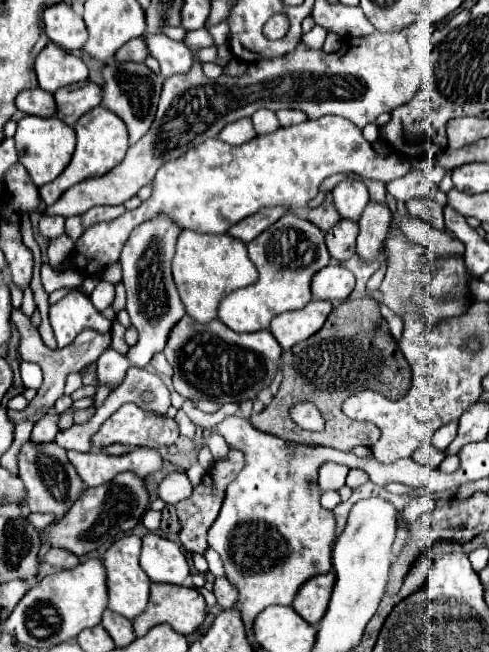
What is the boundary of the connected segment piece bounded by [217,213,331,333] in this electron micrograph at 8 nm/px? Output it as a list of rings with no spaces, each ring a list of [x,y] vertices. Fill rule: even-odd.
[[[285,213],[277,223],[265,229],[249,245],[249,259],[259,271],[257,283],[229,293],[217,309],[217,319],[237,333],[253,333],[269,327],[271,319],[279,313],[303,309],[311,299],[313,275],[329,265],[331,257],[323,241],[323,231],[311,221],[299,219],[293,213]]]

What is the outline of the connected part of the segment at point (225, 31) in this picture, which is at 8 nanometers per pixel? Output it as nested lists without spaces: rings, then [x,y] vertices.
[[[227,21],[217,23],[217,25],[209,27],[209,33],[213,35],[215,43],[217,43],[217,45],[221,45],[221,43],[225,43],[225,41],[227,41],[227,37],[229,37],[229,23],[227,23]]]

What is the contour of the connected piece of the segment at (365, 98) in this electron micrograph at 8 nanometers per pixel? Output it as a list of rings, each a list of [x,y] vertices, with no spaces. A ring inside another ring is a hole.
[[[409,27],[403,31],[395,31],[395,33],[381,33],[375,31],[369,37],[359,37],[359,39],[347,39],[343,41],[341,51],[337,53],[323,53],[323,51],[309,51],[305,49],[303,43],[297,45],[297,49],[285,57],[279,59],[263,59],[257,61],[253,65],[249,65],[247,73],[239,79],[233,77],[225,77],[221,75],[219,79],[209,79],[203,75],[201,71],[201,63],[197,61],[193,65],[193,69],[185,75],[173,75],[169,79],[165,79],[163,91],[161,91],[161,99],[159,99],[159,109],[157,109],[157,117],[153,121],[153,127],[135,143],[129,147],[125,159],[111,169],[109,173],[95,177],[95,179],[85,179],[77,185],[73,185],[69,191],[65,191],[59,201],[51,207],[47,207],[47,215],[61,215],[61,217],[73,217],[79,213],[85,213],[91,207],[97,205],[123,205],[127,199],[131,199],[133,195],[137,195],[137,191],[145,185],[149,185],[157,173],[157,169],[171,161],[171,159],[179,159],[181,155],[185,155],[185,151],[191,151],[193,147],[199,147],[205,139],[217,137],[219,131],[227,125],[233,123],[241,117],[251,117],[257,109],[271,109],[271,111],[279,111],[279,109],[301,109],[309,115],[309,119],[317,119],[323,115],[339,115],[349,119],[351,123],[355,123],[359,129],[363,129],[367,123],[373,123],[381,113],[391,113],[393,109],[397,109],[399,105],[407,103],[411,97],[415,97],[419,85],[423,83],[423,79],[431,79],[431,52],[433,51],[432,33],[429,39],[425,39],[423,43],[417,43],[413,39],[413,35],[409,35]]]

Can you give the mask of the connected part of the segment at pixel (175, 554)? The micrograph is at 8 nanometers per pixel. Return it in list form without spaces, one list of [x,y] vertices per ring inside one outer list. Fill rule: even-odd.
[[[147,533],[143,537],[139,565],[155,583],[183,585],[189,575],[189,565],[181,547],[175,541],[169,541],[155,533]]]

